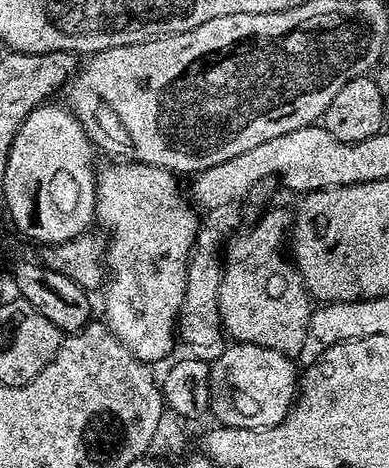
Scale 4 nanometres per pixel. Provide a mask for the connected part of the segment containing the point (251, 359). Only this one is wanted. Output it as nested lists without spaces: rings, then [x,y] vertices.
[[[254,343],[226,346],[225,352],[209,368],[209,411],[223,427],[259,429],[274,427],[289,416],[289,411],[299,394],[299,371],[293,368],[294,360],[275,347],[260,347]]]

